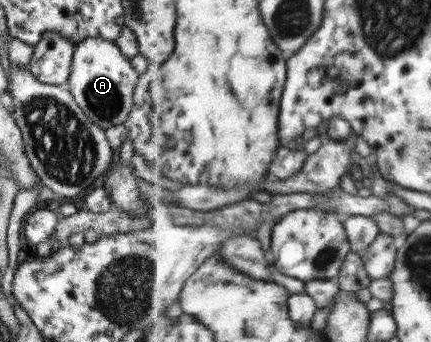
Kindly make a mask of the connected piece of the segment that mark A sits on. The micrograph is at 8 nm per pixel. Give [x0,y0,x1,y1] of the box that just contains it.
[66,37,141,130]

